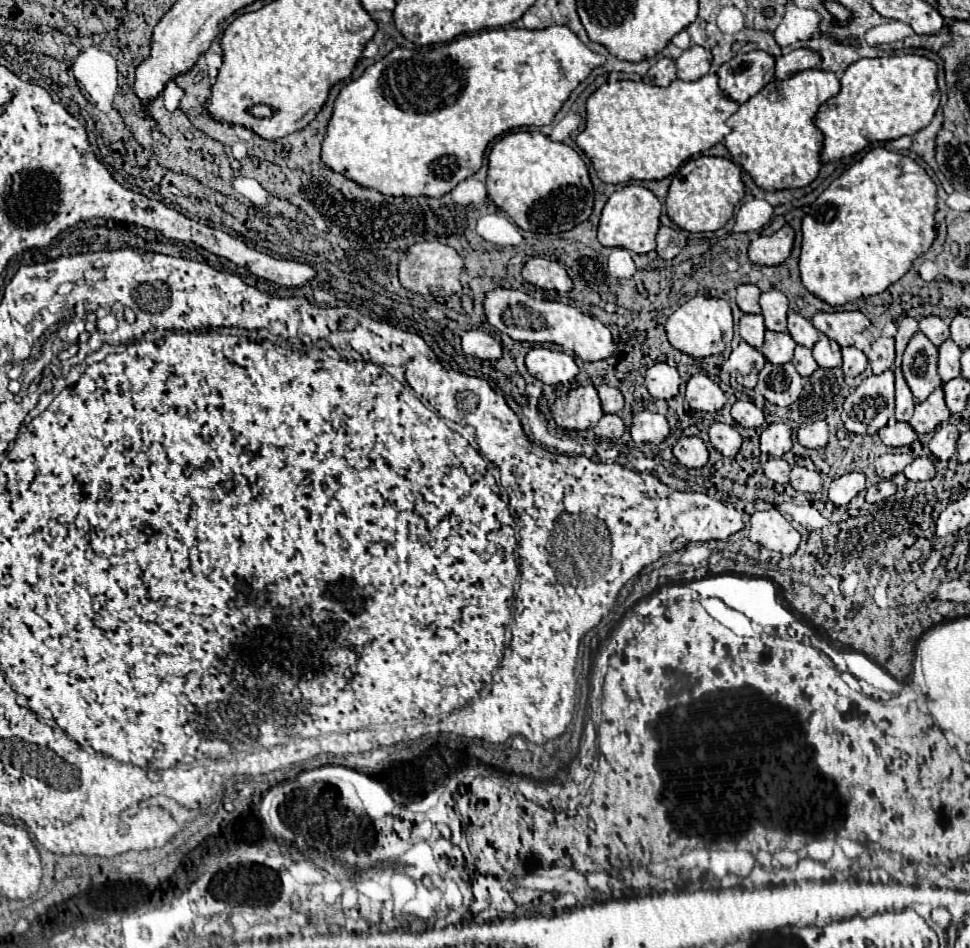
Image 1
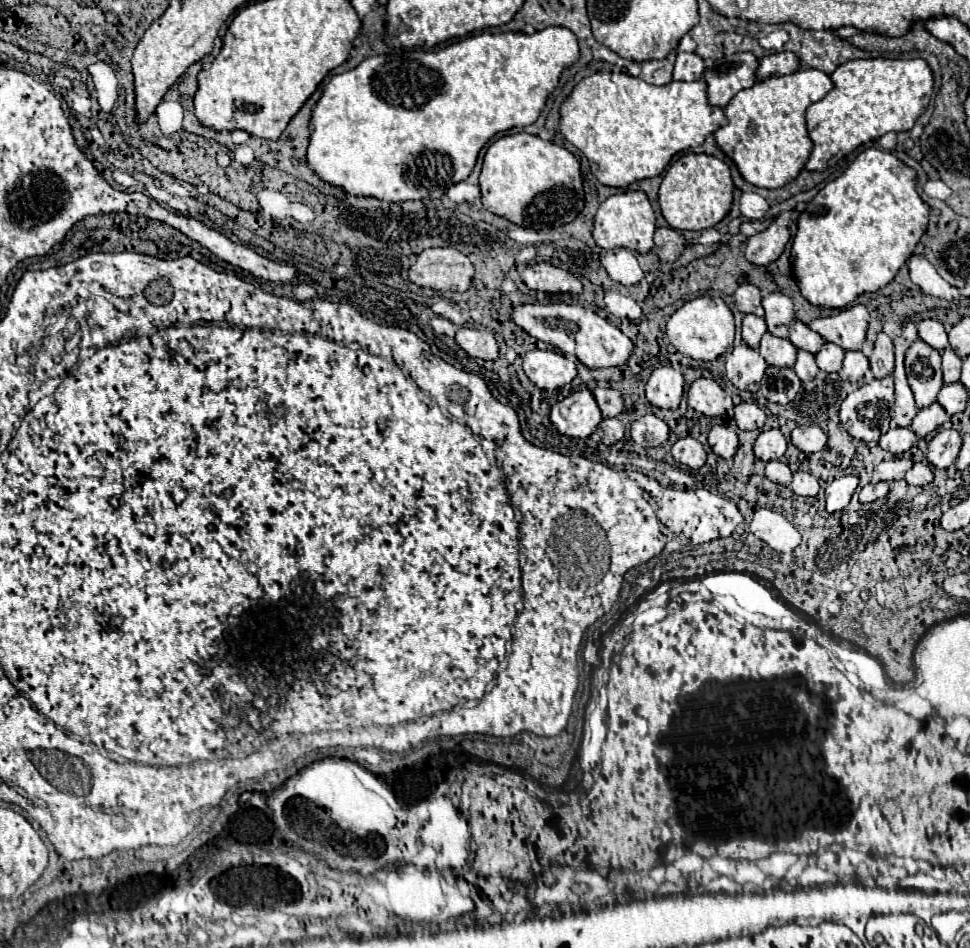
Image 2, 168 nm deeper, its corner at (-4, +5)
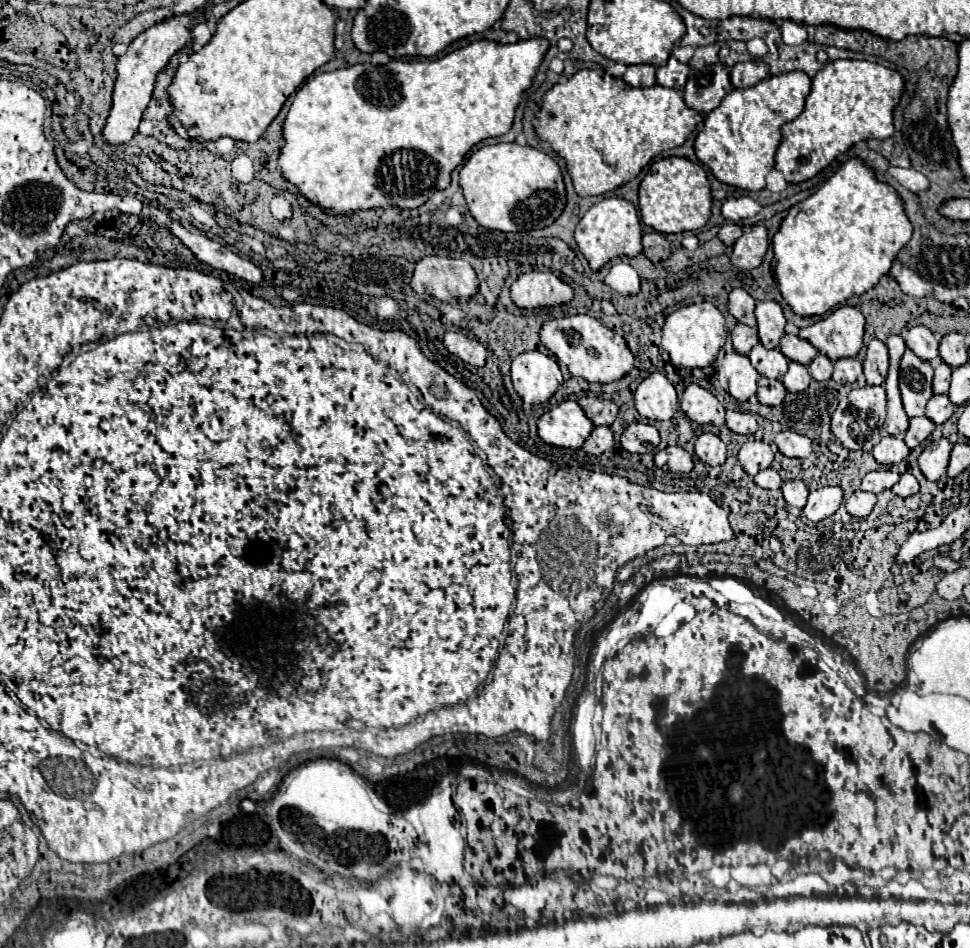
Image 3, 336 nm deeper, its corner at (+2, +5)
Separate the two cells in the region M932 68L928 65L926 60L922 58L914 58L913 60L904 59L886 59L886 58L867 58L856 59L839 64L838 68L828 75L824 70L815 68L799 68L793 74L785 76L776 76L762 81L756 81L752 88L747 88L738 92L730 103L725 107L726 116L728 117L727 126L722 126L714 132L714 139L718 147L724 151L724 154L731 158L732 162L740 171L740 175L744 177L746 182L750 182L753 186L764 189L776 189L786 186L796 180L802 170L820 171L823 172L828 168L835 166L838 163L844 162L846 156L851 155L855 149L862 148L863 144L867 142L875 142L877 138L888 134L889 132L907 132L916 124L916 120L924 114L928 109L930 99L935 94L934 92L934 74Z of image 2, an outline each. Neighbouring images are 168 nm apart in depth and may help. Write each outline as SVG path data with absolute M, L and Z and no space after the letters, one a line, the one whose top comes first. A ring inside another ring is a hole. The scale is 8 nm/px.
M867 58L856 59L839 64L830 75L834 82L832 90L818 102L813 102L806 111L808 135L814 144L810 158L806 161L805 170L823 172L838 163L844 162L846 156L855 149L862 148L867 142L889 132L907 132L916 124L916 120L928 109L934 92L934 74L926 60Z
M799 68L793 74L776 76L756 81L752 88L738 92L725 107L728 117L727 126L714 132L714 139L724 154L731 158L746 182L764 189L776 189L796 180L813 150L814 144L808 135L806 111L813 102L818 102L832 90L834 82L824 70L815 68Z

